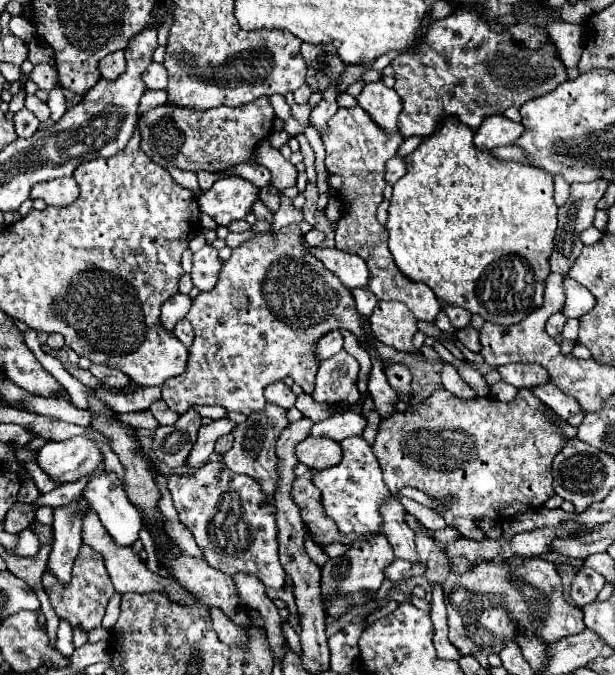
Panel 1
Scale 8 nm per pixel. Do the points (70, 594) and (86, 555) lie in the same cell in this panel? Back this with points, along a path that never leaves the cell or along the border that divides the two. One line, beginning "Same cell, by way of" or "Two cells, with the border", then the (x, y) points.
Same cell, by way of (73, 591)

